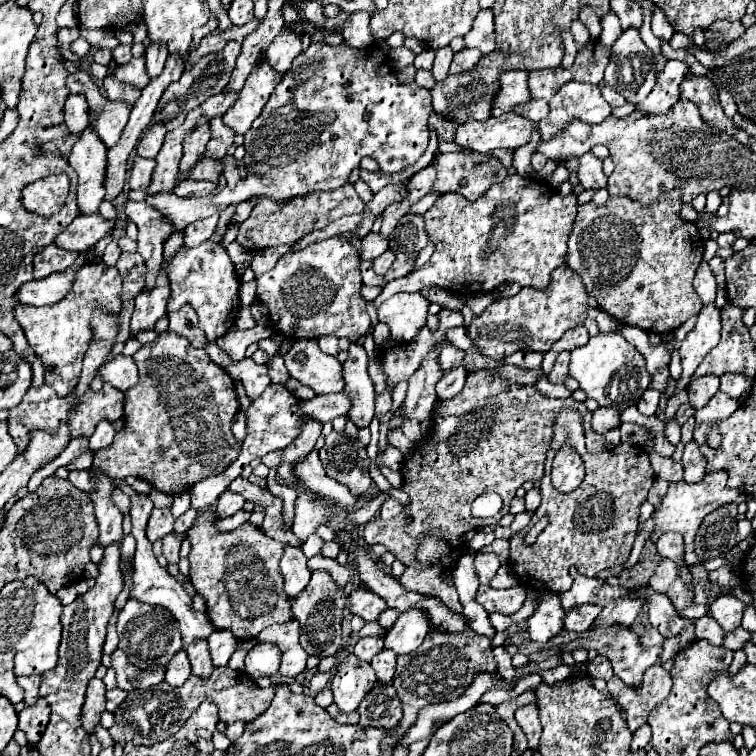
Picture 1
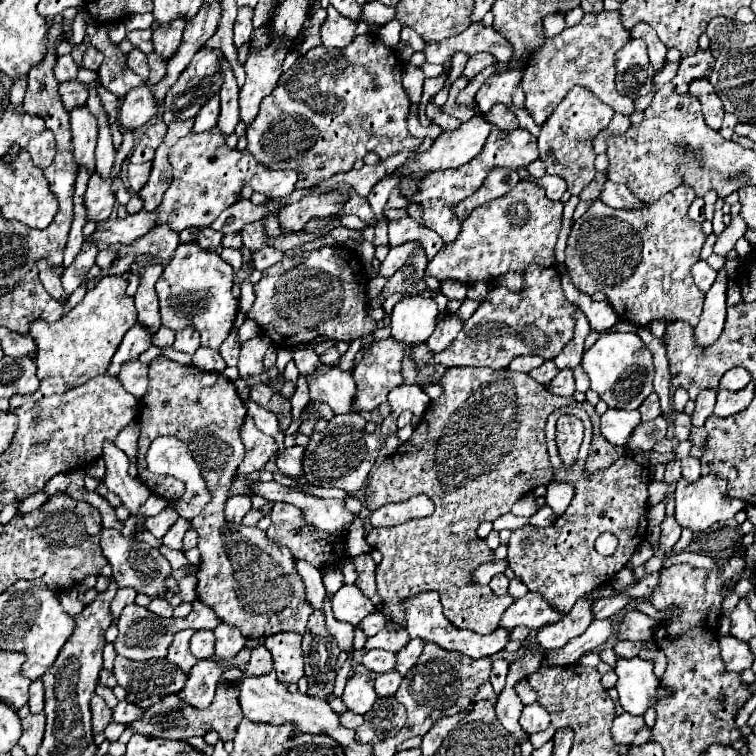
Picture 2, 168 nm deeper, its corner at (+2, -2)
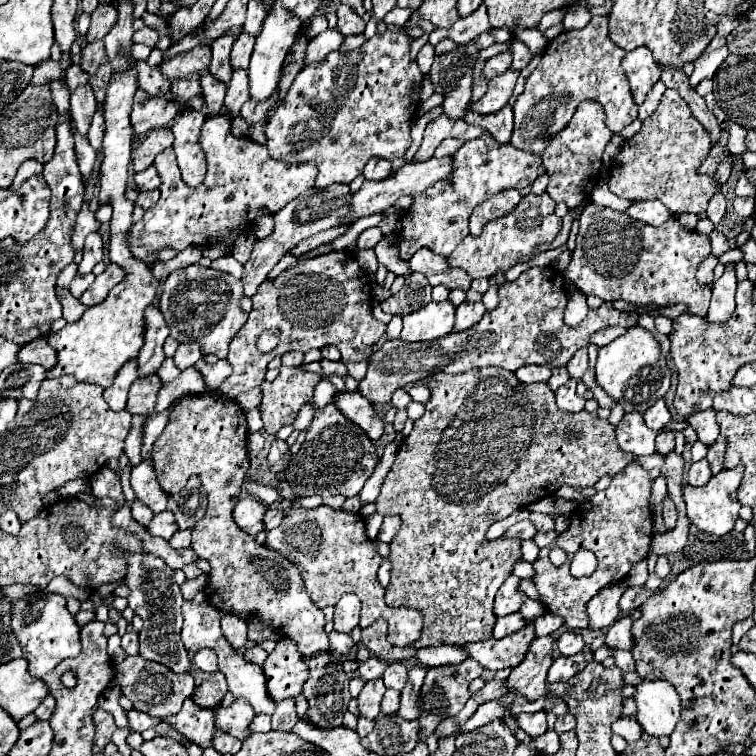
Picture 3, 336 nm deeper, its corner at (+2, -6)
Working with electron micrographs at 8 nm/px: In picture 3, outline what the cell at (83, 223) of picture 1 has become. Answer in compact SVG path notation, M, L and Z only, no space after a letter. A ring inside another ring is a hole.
M222 114L210 116L204 122L200 138L206 152L208 172L206 180L198 188L184 184L172 148L166 148L154 160L162 178L160 200L154 208L146 210L144 218L136 222L128 234L132 254L146 264L156 264L162 248L174 248L180 252L188 246L206 246L210 242L224 242L226 256L230 256L238 236L248 228L252 230L254 220L262 210L274 214L300 192L314 188L318 174L316 164L286 164L282 160L274 160L264 144L252 142L252 138L246 136L236 138L230 130L230 118Z

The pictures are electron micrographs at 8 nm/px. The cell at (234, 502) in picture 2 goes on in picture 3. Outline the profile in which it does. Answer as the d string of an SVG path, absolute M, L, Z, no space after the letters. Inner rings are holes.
M242 498L236 508L234 508L234 522L248 534L256 536L258 532L264 530L262 524L262 514L266 514L266 506L252 500L252 498Z

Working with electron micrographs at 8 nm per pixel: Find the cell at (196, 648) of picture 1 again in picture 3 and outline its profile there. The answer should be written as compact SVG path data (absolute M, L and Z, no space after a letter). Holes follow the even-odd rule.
M188 698L182 710L176 716L170 716L162 722L172 724L174 730L184 734L192 744L198 744L202 750L212 746L214 738L214 712L210 708L200 708Z

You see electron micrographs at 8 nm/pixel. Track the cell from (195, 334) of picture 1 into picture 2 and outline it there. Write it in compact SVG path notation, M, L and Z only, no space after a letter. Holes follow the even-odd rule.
M182 328L180 332L176 332L176 340L172 346L180 352L194 354L200 348L200 336L198 336L196 328Z

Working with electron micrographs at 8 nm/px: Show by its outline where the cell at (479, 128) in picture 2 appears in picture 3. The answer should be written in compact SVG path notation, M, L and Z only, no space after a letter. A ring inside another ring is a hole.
M446 156L446 158L430 158L426 162L420 162L420 164L404 164L396 176L392 174L390 178L386 180L380 180L380 182L364 182L362 188L352 196L350 200L350 222L346 224L352 224L356 222L358 218L364 218L364 216L372 216L372 214L378 214L378 212L384 212L386 208L390 208L400 196L414 196L414 194L420 194L424 192L428 186L444 180L452 170L452 156Z

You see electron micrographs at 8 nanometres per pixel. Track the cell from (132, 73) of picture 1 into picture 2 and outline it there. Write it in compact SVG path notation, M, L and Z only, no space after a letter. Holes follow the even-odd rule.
M150 52L148 54L148 68L150 68L150 76L148 76L148 86L154 86L154 84L158 84L162 78L164 78L164 74L166 74L166 60L164 58L160 58L158 54L154 54L154 52Z

